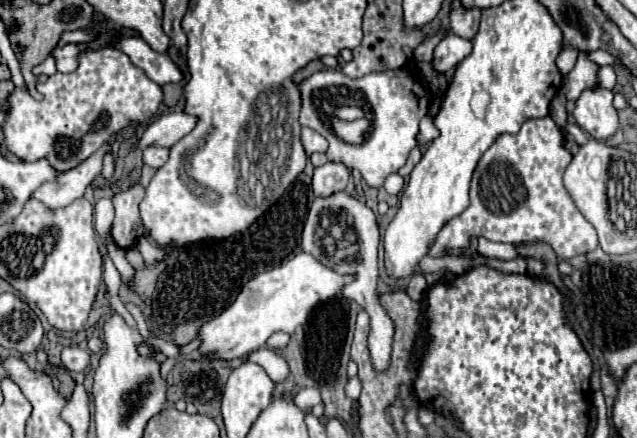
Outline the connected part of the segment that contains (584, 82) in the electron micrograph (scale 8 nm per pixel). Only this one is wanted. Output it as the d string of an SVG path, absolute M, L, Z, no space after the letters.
M580 53L574 69L564 77L562 91L568 97L568 101L576 101L584 89L590 89L596 85L596 69L598 65L586 59L586 53Z

